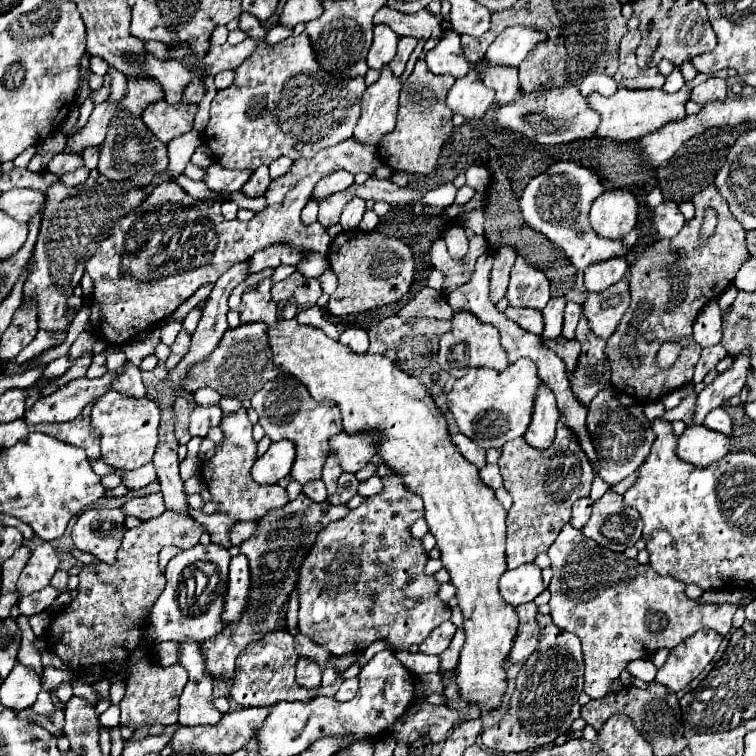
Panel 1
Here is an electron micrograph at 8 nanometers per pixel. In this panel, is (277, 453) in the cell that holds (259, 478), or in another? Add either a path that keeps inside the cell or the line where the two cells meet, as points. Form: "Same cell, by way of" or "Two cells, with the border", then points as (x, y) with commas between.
Same cell, by way of (271, 461)

